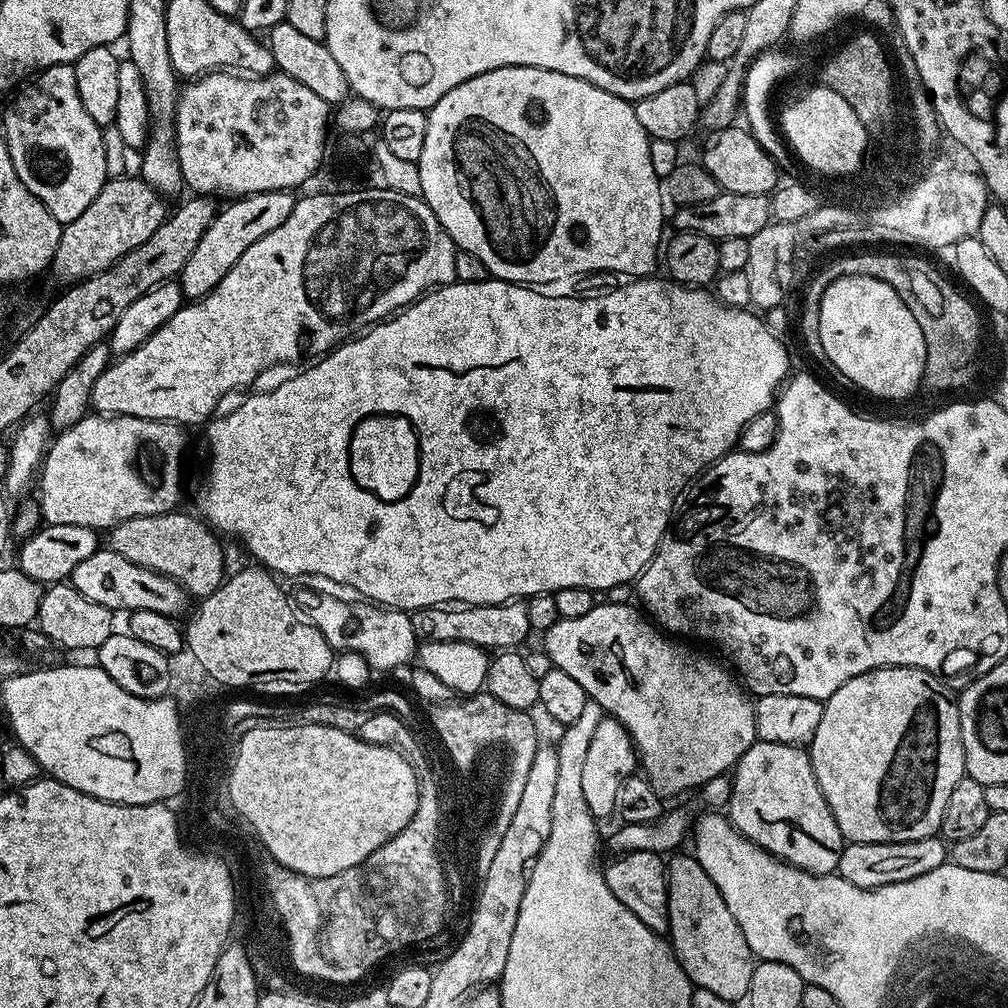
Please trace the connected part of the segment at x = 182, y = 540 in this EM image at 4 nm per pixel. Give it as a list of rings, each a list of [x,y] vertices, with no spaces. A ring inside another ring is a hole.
[[[177,510],[118,522],[107,533],[107,547],[146,570],[152,570],[159,576],[169,576],[183,586],[189,597],[209,596],[226,579],[224,548],[220,545],[221,537],[203,519],[193,516],[187,516],[184,510]]]

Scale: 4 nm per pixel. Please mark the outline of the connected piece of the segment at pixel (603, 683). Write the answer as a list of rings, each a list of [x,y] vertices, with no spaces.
[[[597,603],[590,614],[582,614],[582,618],[560,619],[550,626],[550,630],[542,634],[542,647],[550,654],[555,667],[570,674],[570,678],[586,690],[589,701],[601,713],[617,720],[628,732],[643,775],[661,798],[669,798],[691,788],[699,789],[712,778],[735,769],[742,754],[757,741],[756,705],[719,659],[711,660],[700,652],[691,652],[684,645],[687,643],[662,634],[651,619],[637,612],[628,604]]]

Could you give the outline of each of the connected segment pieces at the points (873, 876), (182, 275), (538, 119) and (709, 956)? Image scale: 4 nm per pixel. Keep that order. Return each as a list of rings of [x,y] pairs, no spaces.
[[[927,836],[921,840],[898,842],[897,844],[854,844],[845,843],[836,872],[846,882],[854,882],[854,886],[877,888],[890,886],[898,882],[906,882],[910,878],[918,878],[918,874],[926,874],[946,862],[946,844],[936,836]]]
[[[287,191],[259,192],[253,196],[241,196],[225,203],[228,205],[217,211],[206,234],[202,234],[198,246],[194,246],[194,254],[186,258],[186,264],[180,270],[178,283],[185,297],[195,302],[209,296],[218,286],[218,282],[226,278],[234,262],[238,262],[238,258],[242,258],[242,254],[246,254],[246,250],[250,250],[250,246],[254,246],[258,238],[270,234],[270,230],[282,226],[282,222],[290,218],[296,202],[297,197],[291,191]]]
[[[509,66],[495,68],[486,74],[478,74],[450,90],[433,108],[427,109],[426,142],[418,161],[422,190],[420,196],[430,206],[438,222],[446,230],[461,252],[482,258],[489,273],[497,280],[508,280],[512,284],[525,286],[548,286],[558,280],[568,280],[586,272],[621,272],[624,278],[648,278],[656,268],[656,251],[661,251],[664,236],[664,204],[662,180],[654,174],[650,162],[649,136],[638,122],[635,107],[620,96],[610,94],[582,78],[567,76],[545,68]]]
[[[673,855],[666,864],[668,874],[667,935],[670,937],[672,950],[676,953],[676,961],[682,966],[682,970],[696,988],[711,990],[713,994],[718,994],[718,998],[726,998],[733,1002],[743,1001],[750,990],[750,978],[754,974],[757,961],[753,957],[750,946],[746,946],[746,938],[738,927],[738,922],[734,922],[734,914],[730,914],[726,902],[722,902],[722,894],[718,894],[718,886],[710,882],[710,874],[702,870],[695,855],[680,855]]]

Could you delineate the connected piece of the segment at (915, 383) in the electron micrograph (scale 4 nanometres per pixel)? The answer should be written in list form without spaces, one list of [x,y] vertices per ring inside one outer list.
[[[862,276],[838,278],[822,294],[819,332],[827,363],[832,363],[850,383],[857,384],[862,391],[881,396],[884,400],[900,400],[910,395],[916,387],[921,387],[926,366],[926,342],[922,326],[918,326],[906,302],[902,302],[902,298],[893,288],[886,286],[886,282]]]

